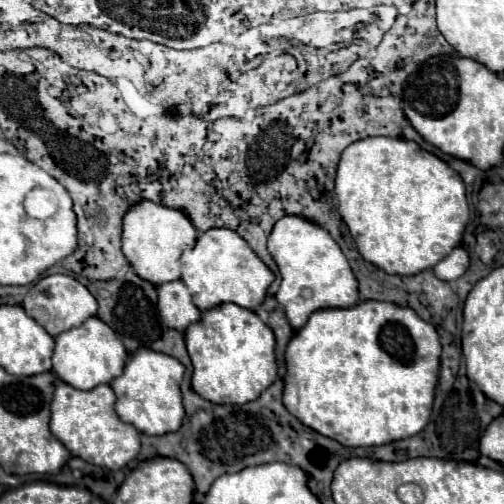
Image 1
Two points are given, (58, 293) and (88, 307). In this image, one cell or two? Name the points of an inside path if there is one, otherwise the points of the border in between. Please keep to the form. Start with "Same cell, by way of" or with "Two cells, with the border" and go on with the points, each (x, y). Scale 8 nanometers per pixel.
Same cell, by way of (59, 289)

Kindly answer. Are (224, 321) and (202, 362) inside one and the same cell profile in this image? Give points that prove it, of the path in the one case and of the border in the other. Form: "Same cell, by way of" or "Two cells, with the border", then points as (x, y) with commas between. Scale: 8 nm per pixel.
Same cell, by way of (229, 359)

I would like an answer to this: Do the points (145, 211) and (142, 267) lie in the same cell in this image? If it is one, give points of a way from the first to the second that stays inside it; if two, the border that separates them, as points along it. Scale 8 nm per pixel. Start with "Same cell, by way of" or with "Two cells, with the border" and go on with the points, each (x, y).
Same cell, by way of (146, 239)

